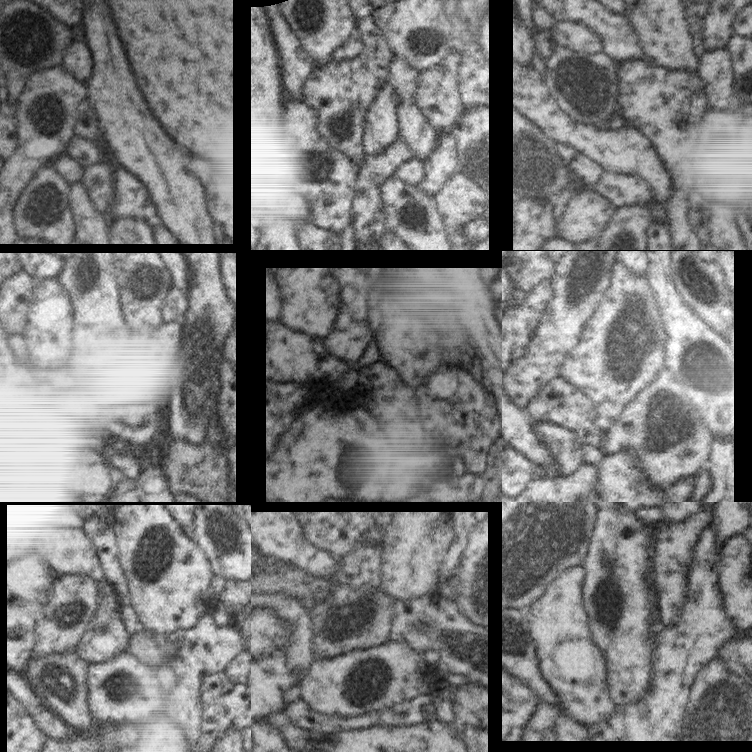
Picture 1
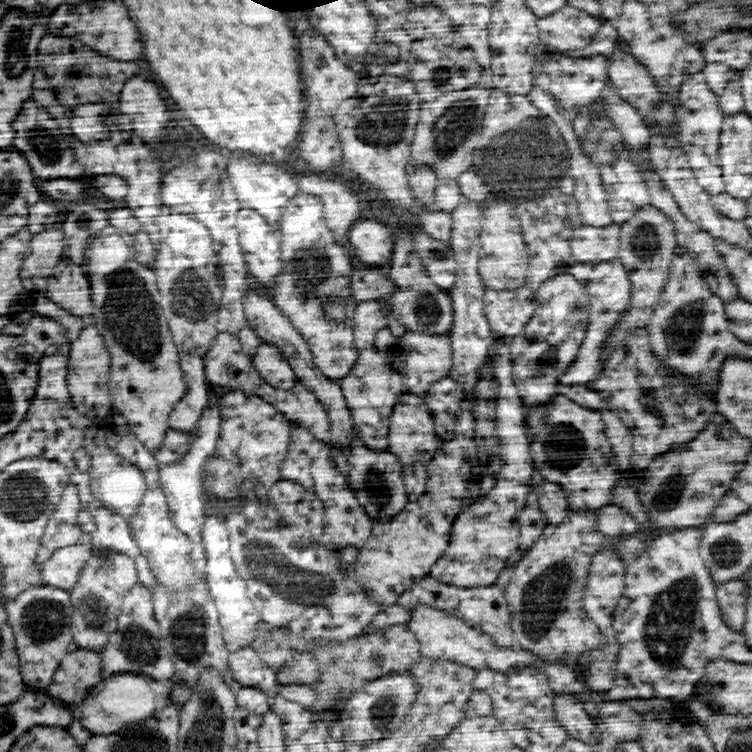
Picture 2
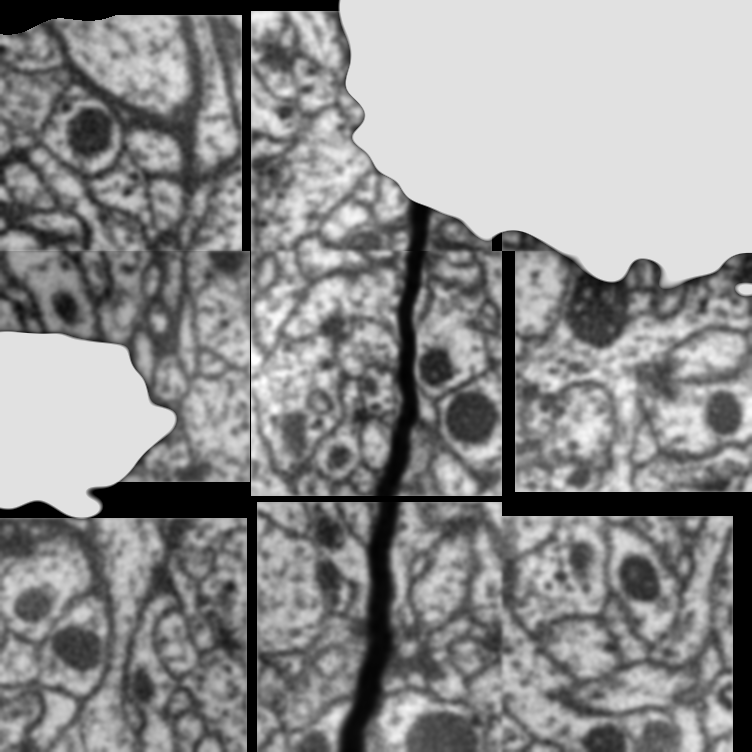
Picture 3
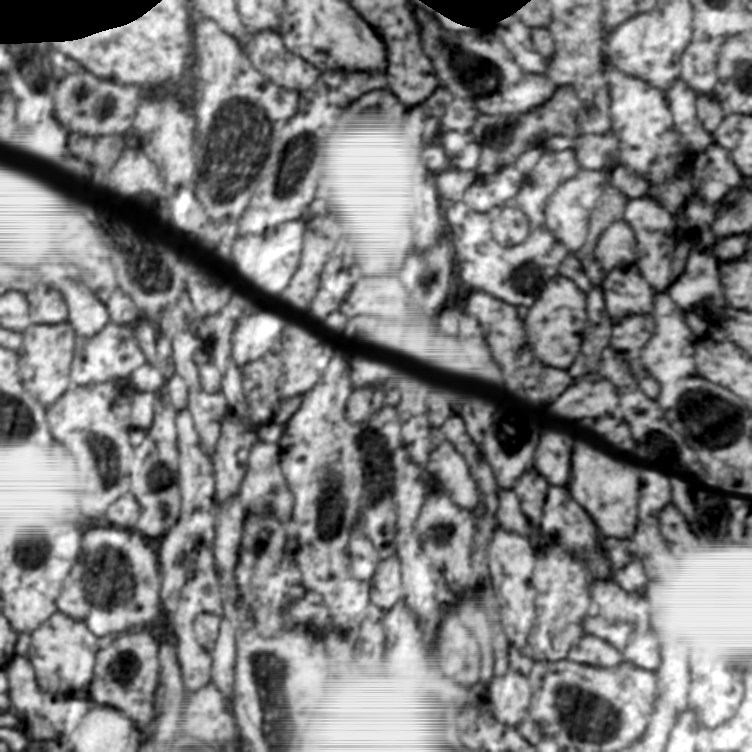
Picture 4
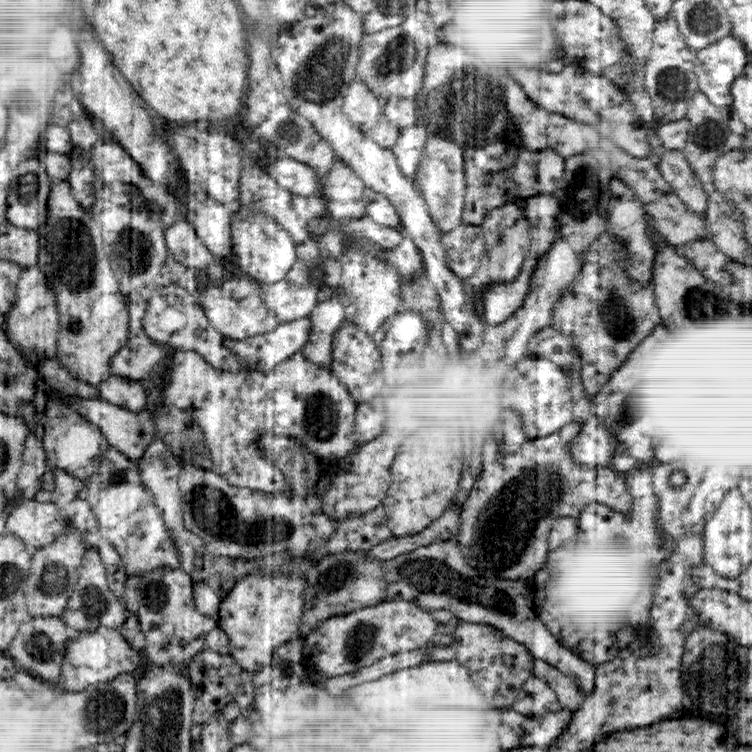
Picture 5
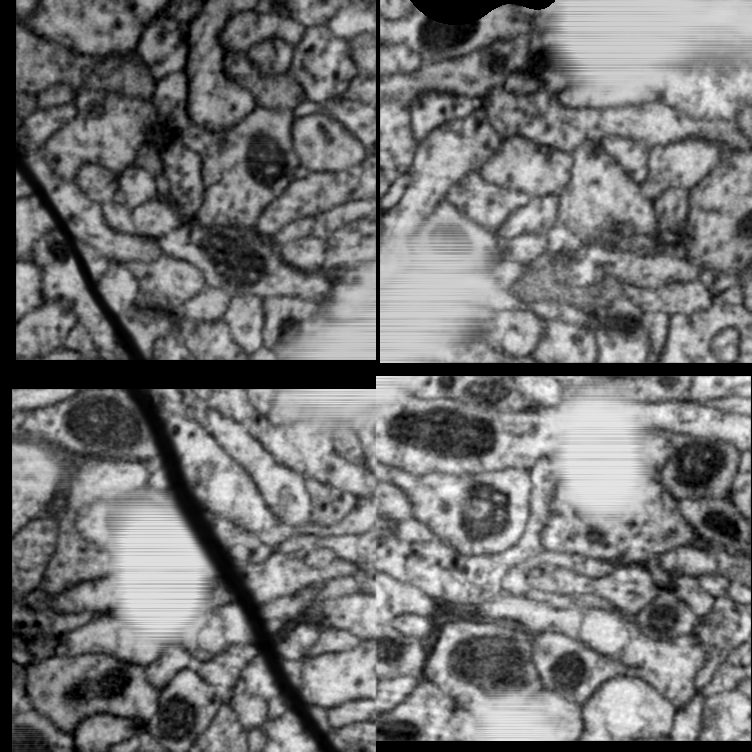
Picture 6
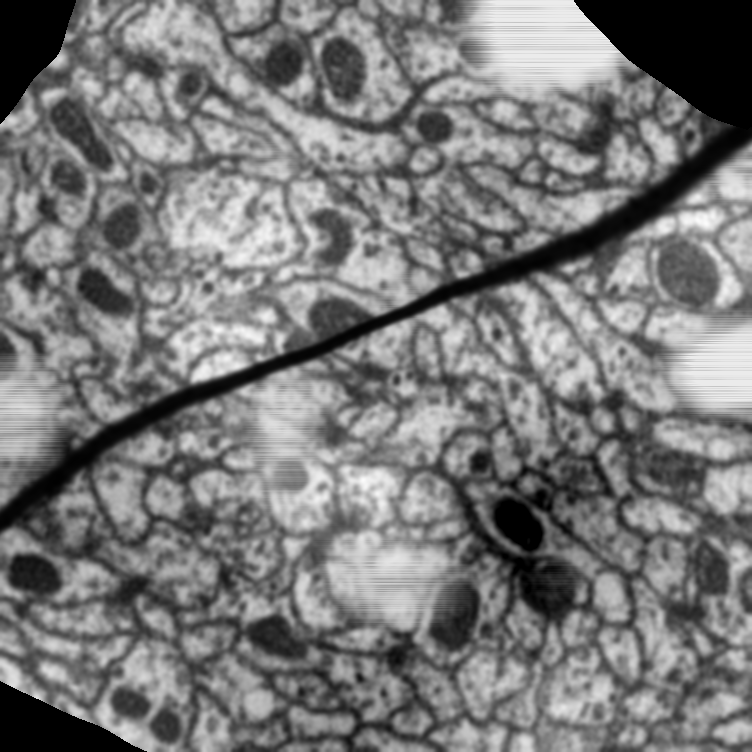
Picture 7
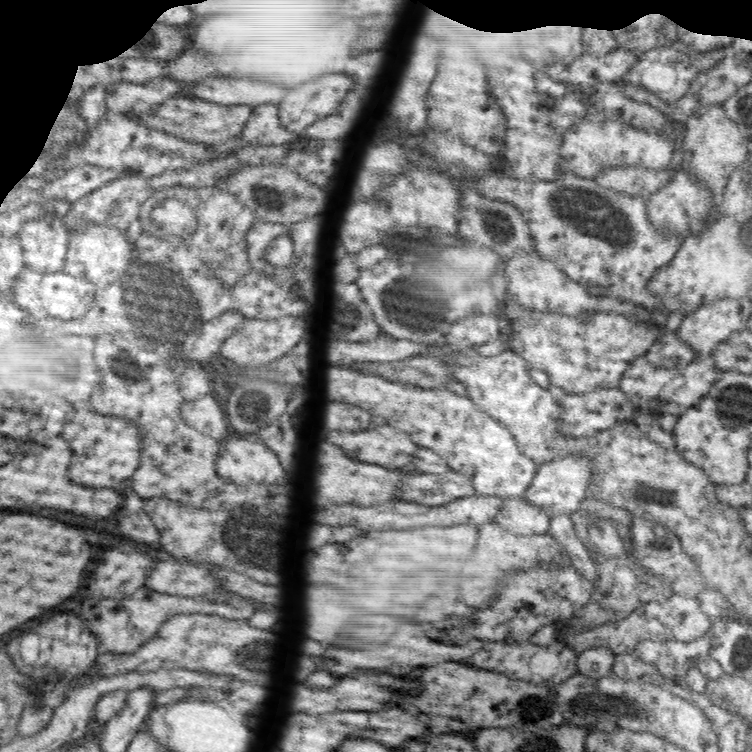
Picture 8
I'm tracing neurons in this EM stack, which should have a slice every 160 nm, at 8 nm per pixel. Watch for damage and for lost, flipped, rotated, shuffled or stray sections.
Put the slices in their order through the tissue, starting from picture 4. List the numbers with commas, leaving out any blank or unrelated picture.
4, 6, 7, 3, 8, 2, 5, 1

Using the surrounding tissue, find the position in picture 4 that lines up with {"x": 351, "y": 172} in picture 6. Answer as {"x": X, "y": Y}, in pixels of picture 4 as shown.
{"x": 528, "y": 360}

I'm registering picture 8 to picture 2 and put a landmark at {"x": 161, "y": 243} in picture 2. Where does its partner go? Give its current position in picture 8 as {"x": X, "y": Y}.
{"x": 188, "y": 677}

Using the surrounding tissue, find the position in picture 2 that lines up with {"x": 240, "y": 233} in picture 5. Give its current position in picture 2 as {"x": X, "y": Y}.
{"x": 294, "y": 285}

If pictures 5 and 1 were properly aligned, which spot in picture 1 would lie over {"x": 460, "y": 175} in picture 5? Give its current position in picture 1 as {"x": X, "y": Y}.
{"x": 484, "y": 219}

